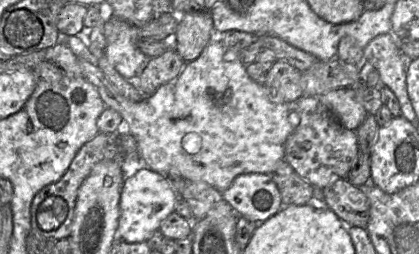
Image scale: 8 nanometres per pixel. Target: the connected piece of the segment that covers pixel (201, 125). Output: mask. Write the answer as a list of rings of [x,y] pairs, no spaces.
[[[214,33],[213,40],[207,44],[195,60],[185,64],[180,74],[174,80],[159,86],[153,94],[145,96],[139,102],[130,101],[121,95],[98,66],[91,64],[85,59],[78,59],[83,78],[96,87],[107,107],[113,108],[122,116],[125,128],[136,139],[139,157],[142,162],[152,170],[165,175],[167,178],[185,178],[187,181],[206,182],[219,192],[223,193],[231,186],[233,180],[238,175],[250,173],[271,174],[278,167],[278,164],[282,160],[285,160],[285,142],[294,130],[294,127],[289,122],[289,114],[291,111],[288,110],[287,104],[275,103],[268,98],[266,86],[257,84],[248,76],[246,66],[240,62],[233,52],[223,45],[219,40],[219,34]]]

